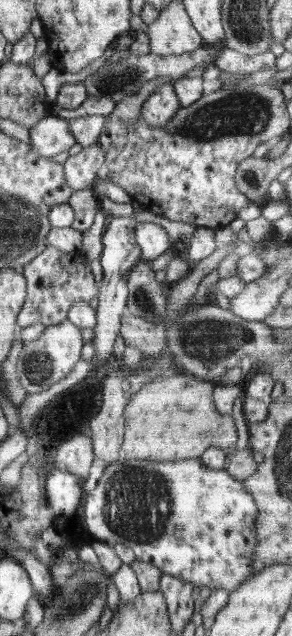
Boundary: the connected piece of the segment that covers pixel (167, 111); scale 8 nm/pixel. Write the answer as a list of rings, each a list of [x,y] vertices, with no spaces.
[[[172,81],[158,85],[155,90],[157,91],[142,104],[141,118],[150,126],[164,126],[176,116],[181,104]]]

